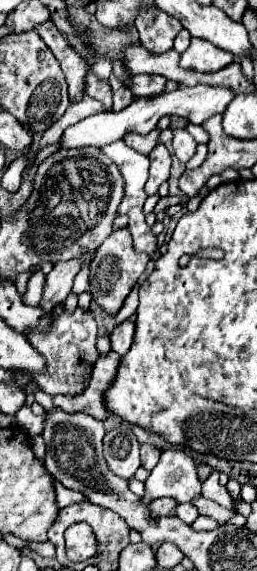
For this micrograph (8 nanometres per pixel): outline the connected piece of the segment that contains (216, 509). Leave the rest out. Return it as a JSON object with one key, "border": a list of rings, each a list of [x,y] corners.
{"border":[[[202,496],[192,501],[199,511],[199,515],[211,517],[219,523],[225,523],[237,513],[229,508],[219,506],[217,503],[203,498]]]}

